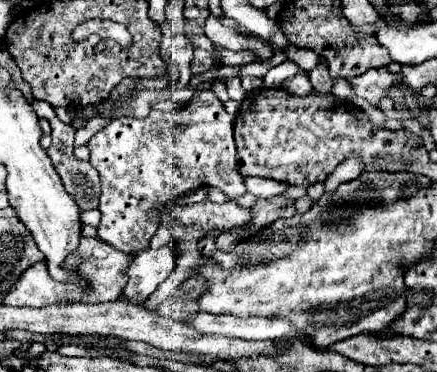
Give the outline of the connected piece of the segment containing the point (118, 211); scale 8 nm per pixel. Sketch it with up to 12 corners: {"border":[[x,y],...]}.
{"border":[[213,90],[117,118],[89,142],[99,238],[137,254],[153,208],[245,194]]}

